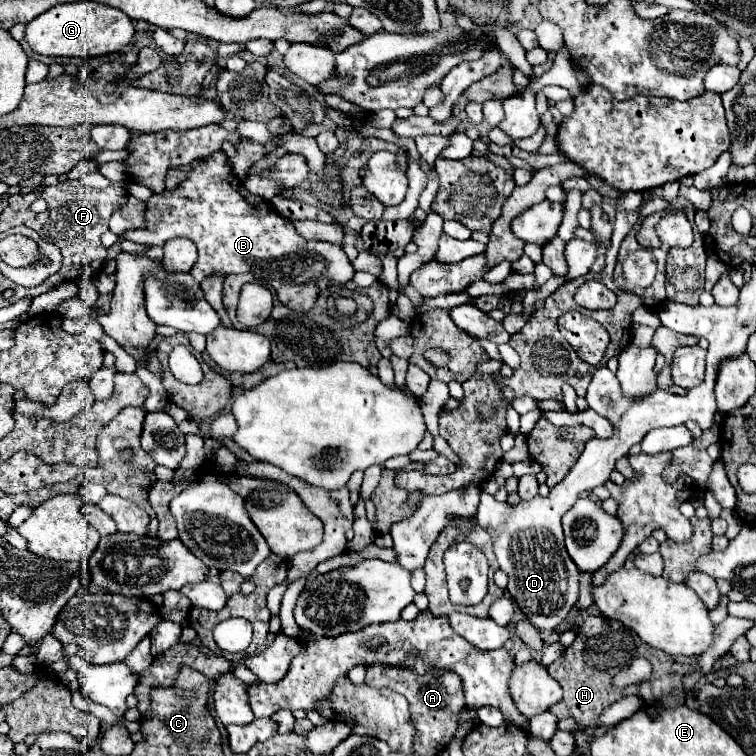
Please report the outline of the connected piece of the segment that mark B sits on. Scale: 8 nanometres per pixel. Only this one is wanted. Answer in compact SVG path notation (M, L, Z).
M216 152L214 156L198 162L192 170L186 172L186 180L178 188L154 194L148 200L146 220L146 230L129 230L124 234L124 239L139 244L163 246L167 240L184 236L198 246L198 260L190 270L196 282L202 282L206 276L212 276L216 272L222 272L224 276L250 272L270 284L278 292L280 302L296 312L308 312L322 290L326 290L330 284L346 284L354 276L354 268L342 246L304 240L296 232L294 224L278 214L270 202L254 196L252 192L248 192L248 188L244 188L244 184L234 176L232 168L228 166L228 158L224 152Z

